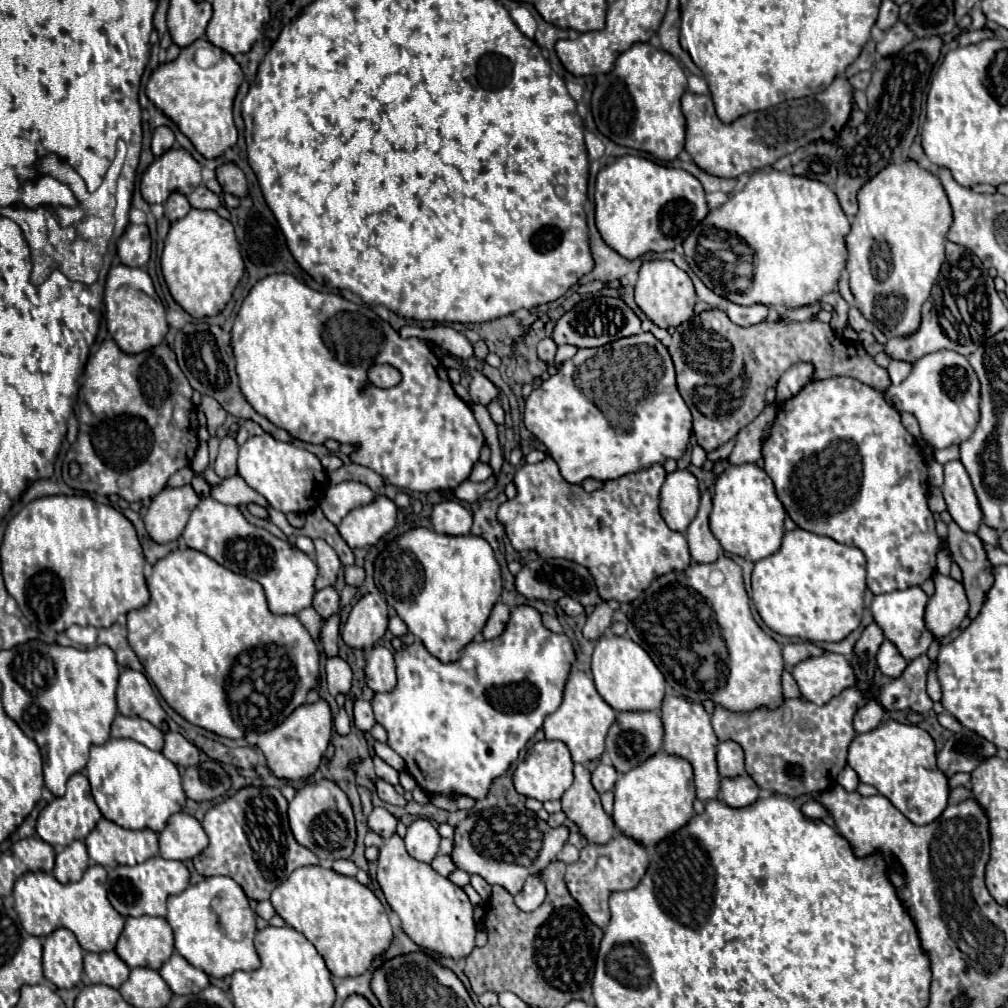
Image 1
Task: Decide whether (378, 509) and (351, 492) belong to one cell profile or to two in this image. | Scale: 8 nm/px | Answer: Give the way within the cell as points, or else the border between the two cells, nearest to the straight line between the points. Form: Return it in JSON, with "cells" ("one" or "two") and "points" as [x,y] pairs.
{"cells":"two","points":[[337,526],[352,509],[371,503],[376,493]]}

